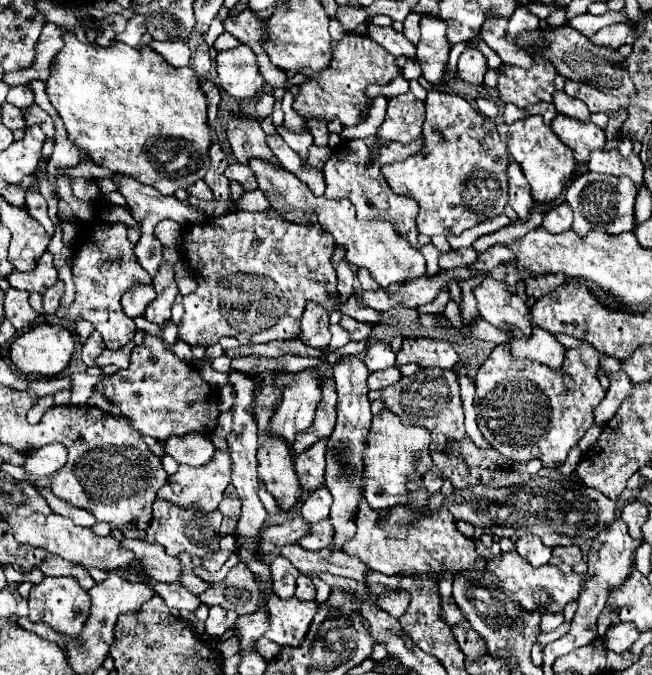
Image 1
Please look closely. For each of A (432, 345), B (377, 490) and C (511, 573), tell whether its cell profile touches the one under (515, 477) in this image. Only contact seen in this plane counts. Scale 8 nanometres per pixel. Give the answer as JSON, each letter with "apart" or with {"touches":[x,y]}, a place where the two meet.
{"A":{"touches":[438,367]},"B":{"touches":[411,424]},"C":"apart"}

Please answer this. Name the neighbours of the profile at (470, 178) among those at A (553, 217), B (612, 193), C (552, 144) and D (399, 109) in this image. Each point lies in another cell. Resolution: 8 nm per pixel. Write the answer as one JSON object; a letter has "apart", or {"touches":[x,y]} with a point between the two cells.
{"A":"apart","B":"apart","C":{"touches":[504,142]},"D":{"touches":[424,119]}}

